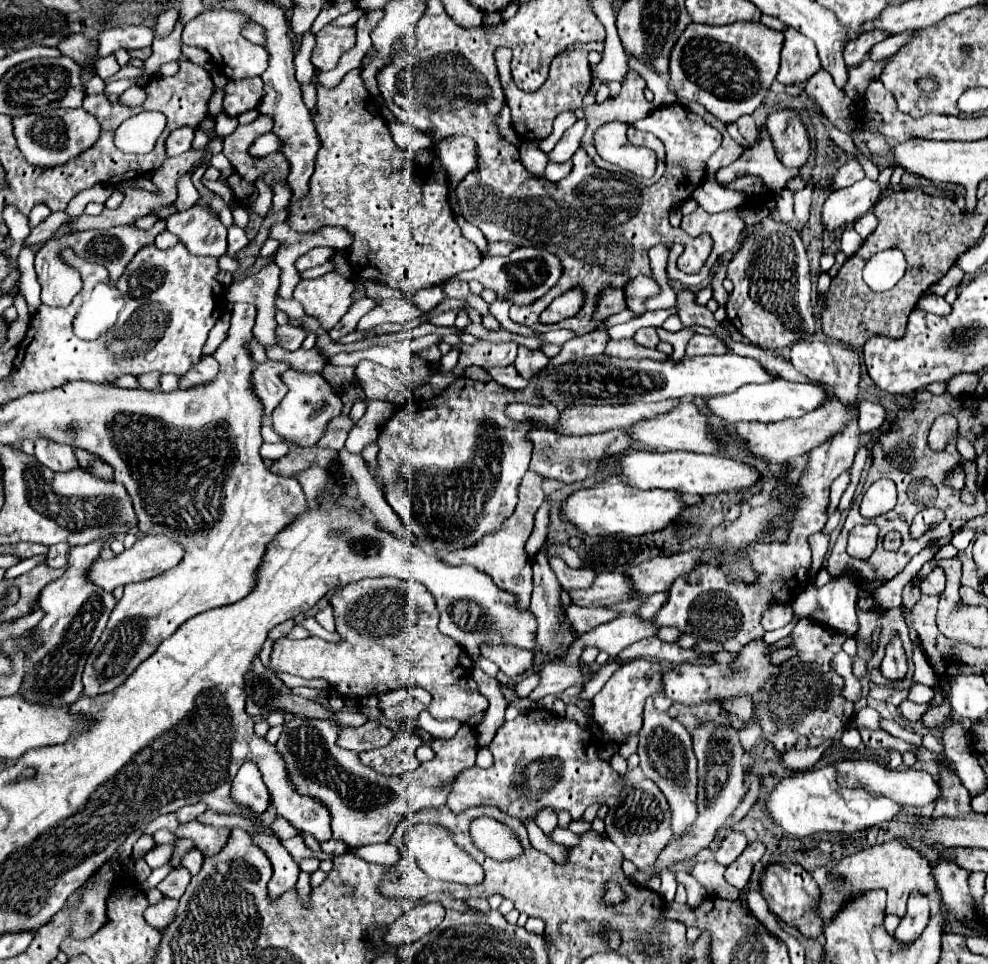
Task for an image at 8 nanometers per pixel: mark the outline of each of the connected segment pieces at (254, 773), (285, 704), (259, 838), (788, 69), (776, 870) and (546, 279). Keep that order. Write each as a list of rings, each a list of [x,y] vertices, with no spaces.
[[[243,763],[239,767],[231,785],[231,799],[239,807],[245,807],[255,815],[267,811],[269,795],[259,775],[259,767],[255,767],[255,763]]]
[[[259,657],[253,659],[251,663],[251,671],[247,671],[245,675],[245,693],[247,693],[247,713],[251,717],[261,715],[267,717],[275,711],[283,711],[289,715],[299,715],[299,717],[309,717],[309,719],[335,719],[335,713],[327,707],[323,707],[319,701],[301,697],[301,695],[293,695],[291,687],[287,687],[271,669],[267,669]]]
[[[253,835],[253,841],[267,851],[267,857],[271,859],[273,865],[273,877],[269,881],[269,899],[275,901],[279,899],[285,891],[293,889],[297,883],[297,875],[299,875],[299,867],[297,863],[291,859],[291,855],[287,855],[287,851],[283,849],[283,845],[279,843],[279,839],[269,837],[269,835]]]
[[[793,27],[785,29],[785,43],[781,55],[781,69],[777,79],[783,85],[803,83],[821,69],[815,43],[805,35],[799,35]]]
[[[769,865],[761,875],[761,893],[771,909],[779,919],[787,925],[801,931],[805,937],[819,937],[823,933],[823,919],[819,917],[819,885],[815,879],[801,867],[801,865]]]
[[[519,247],[507,257],[483,259],[483,263],[477,269],[461,272],[453,278],[467,279],[467,281],[475,279],[485,289],[491,289],[499,299],[517,307],[525,307],[527,303],[535,303],[535,299],[541,299],[559,281],[559,277],[561,277],[561,263],[555,255],[535,247]]]

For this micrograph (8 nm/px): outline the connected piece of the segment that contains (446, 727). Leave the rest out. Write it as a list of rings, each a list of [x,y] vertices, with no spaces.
[[[424,710],[417,719],[420,727],[437,738],[449,739],[453,737],[459,729],[461,722],[451,719],[448,721],[439,721]]]

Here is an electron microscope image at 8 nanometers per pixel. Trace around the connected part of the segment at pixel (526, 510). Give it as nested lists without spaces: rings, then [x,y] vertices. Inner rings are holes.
[[[527,471],[525,477],[521,479],[521,485],[519,485],[519,495],[517,495],[519,503],[517,503],[513,515],[503,519],[503,527],[499,527],[499,531],[487,533],[485,539],[479,539],[479,543],[467,547],[467,549],[449,551],[447,555],[443,555],[443,561],[449,565],[467,563],[467,565],[477,567],[485,575],[489,575],[499,589],[515,595],[519,611],[523,611],[523,609],[529,611],[529,603],[531,603],[533,579],[531,579],[531,559],[525,553],[525,543],[533,531],[533,515],[545,499],[545,493],[543,493],[545,481],[547,479],[543,479],[543,475],[531,475],[531,471]]]

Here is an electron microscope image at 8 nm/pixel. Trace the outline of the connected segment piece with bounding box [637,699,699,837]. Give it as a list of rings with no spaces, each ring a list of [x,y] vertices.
[[[647,699],[645,703],[645,717],[643,725],[651,727],[651,731],[639,731],[639,757],[641,757],[641,769],[645,777],[653,779],[657,787],[667,797],[667,803],[671,807],[671,831],[673,837],[685,835],[695,819],[697,819],[697,759],[693,753],[693,741],[689,731],[675,719],[671,719],[667,713],[661,713],[653,707],[653,699]]]

